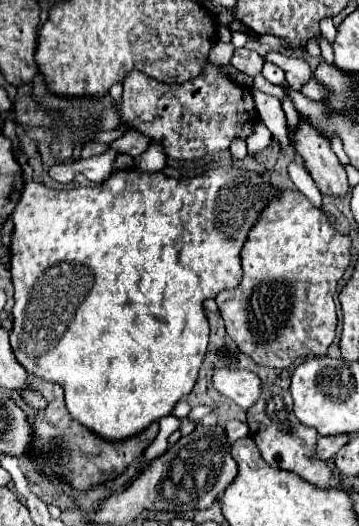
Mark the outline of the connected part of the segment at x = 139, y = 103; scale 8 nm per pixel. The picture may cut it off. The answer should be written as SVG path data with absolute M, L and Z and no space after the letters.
M217 42L217 46L211 48L211 64L207 66L207 72L183 84L165 84L155 78L147 78L141 72L127 74L127 78L123 80L123 102L121 102L123 120L121 122L129 122L133 128L139 128L143 134L165 144L167 156L177 158L177 160L193 160L205 154L221 152L231 146L235 136L247 138L253 132L253 120L257 114L253 96L249 94L247 88L243 90L239 84L235 84L233 80L223 76L223 72L219 72L219 64L229 64L233 52L235 52L233 44Z

